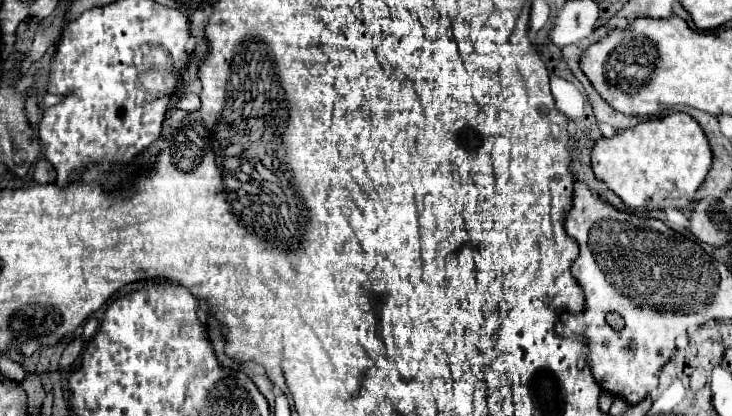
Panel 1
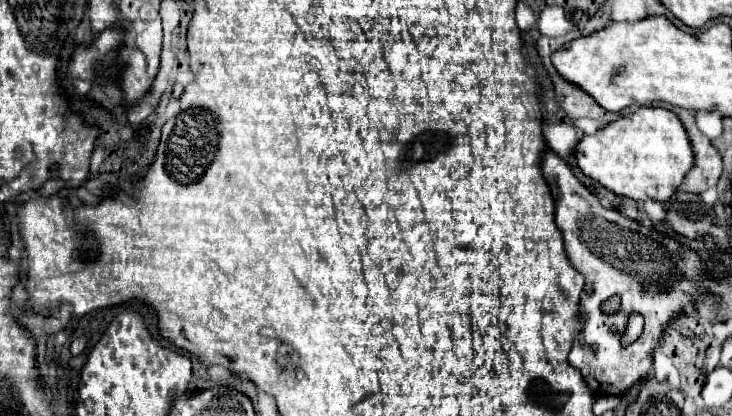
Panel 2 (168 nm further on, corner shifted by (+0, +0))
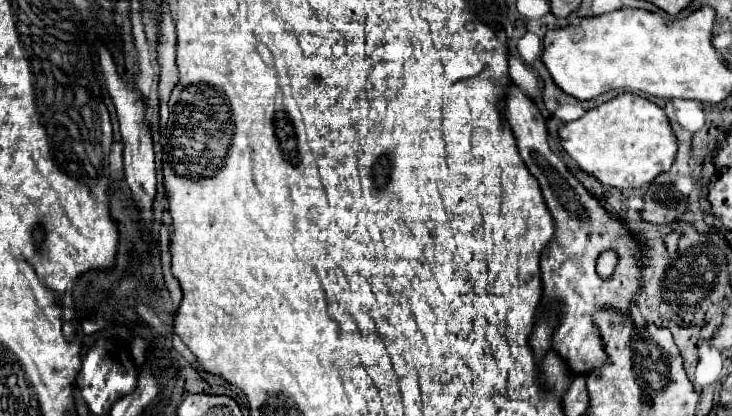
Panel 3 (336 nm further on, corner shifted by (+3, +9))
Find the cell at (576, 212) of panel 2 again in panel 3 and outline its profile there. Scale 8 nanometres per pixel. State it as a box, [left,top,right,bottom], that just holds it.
[504,84,640,376]

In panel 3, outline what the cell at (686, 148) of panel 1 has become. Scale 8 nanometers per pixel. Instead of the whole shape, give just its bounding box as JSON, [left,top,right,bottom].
[558,92,676,188]

